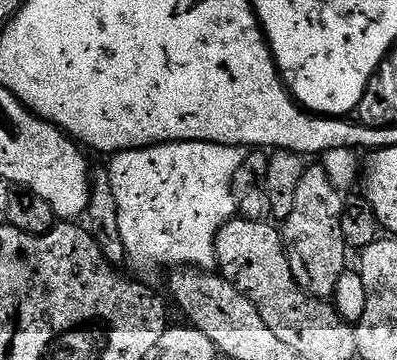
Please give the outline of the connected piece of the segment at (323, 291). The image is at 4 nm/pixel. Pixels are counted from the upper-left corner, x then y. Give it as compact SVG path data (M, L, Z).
M307 165L306 171L300 176L300 184L296 187L292 212L284 219L281 232L292 276L296 284L311 298L329 299L341 274L348 270L348 247L344 232L340 232L343 201L343 191L333 186L324 166Z

